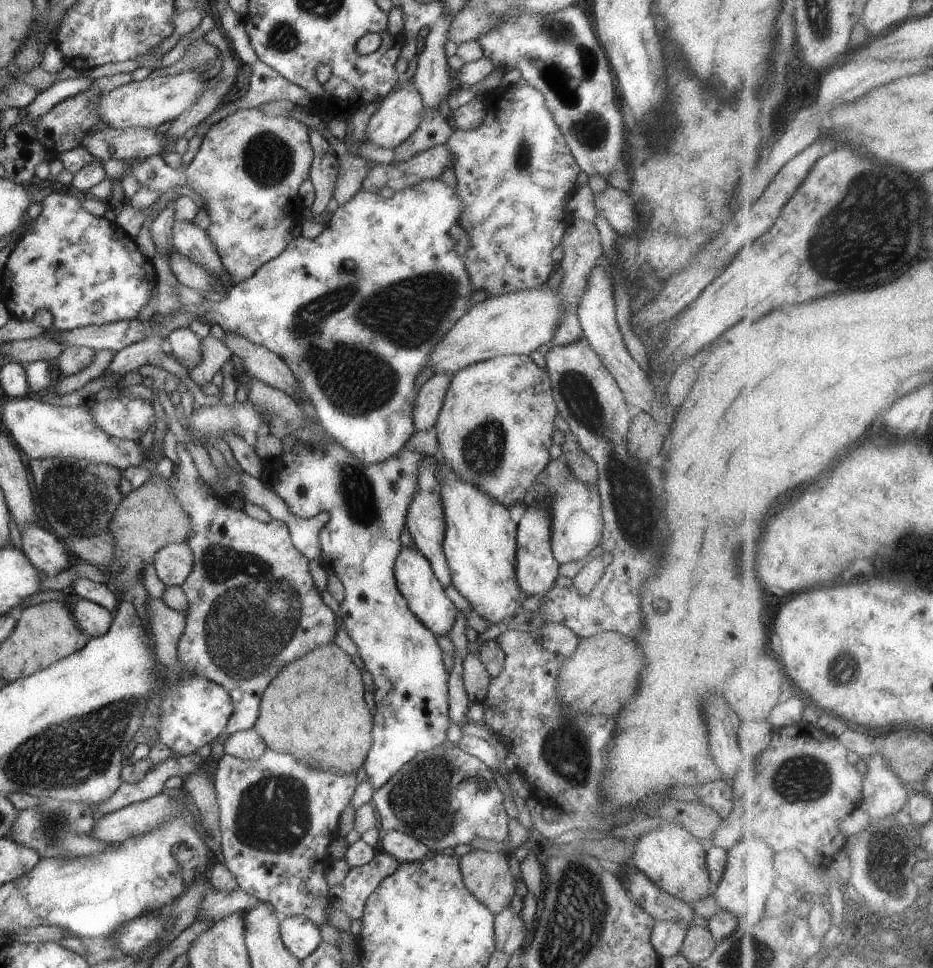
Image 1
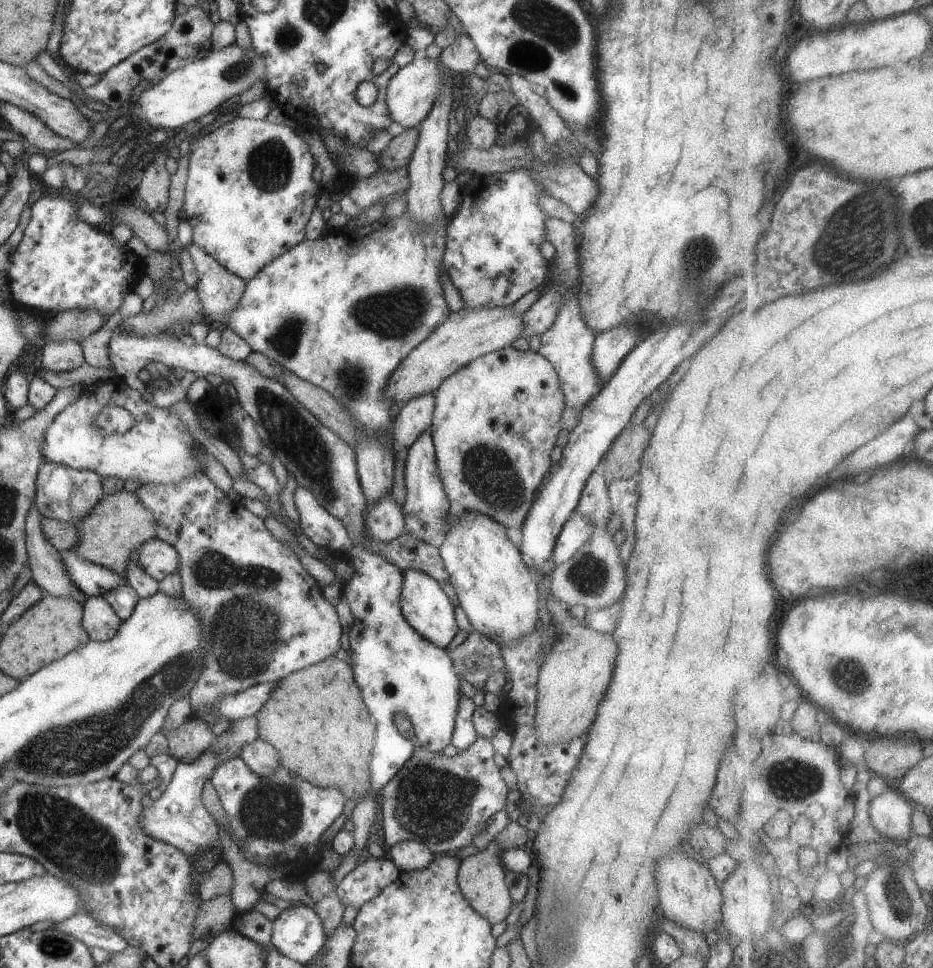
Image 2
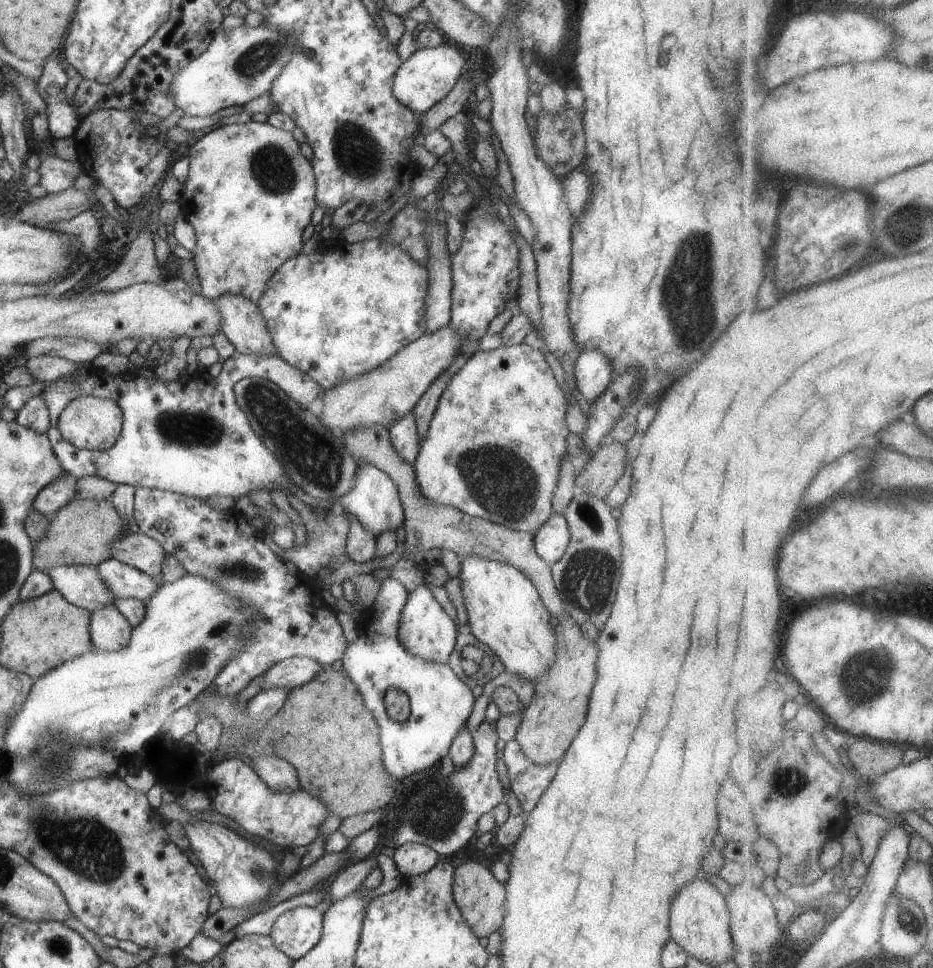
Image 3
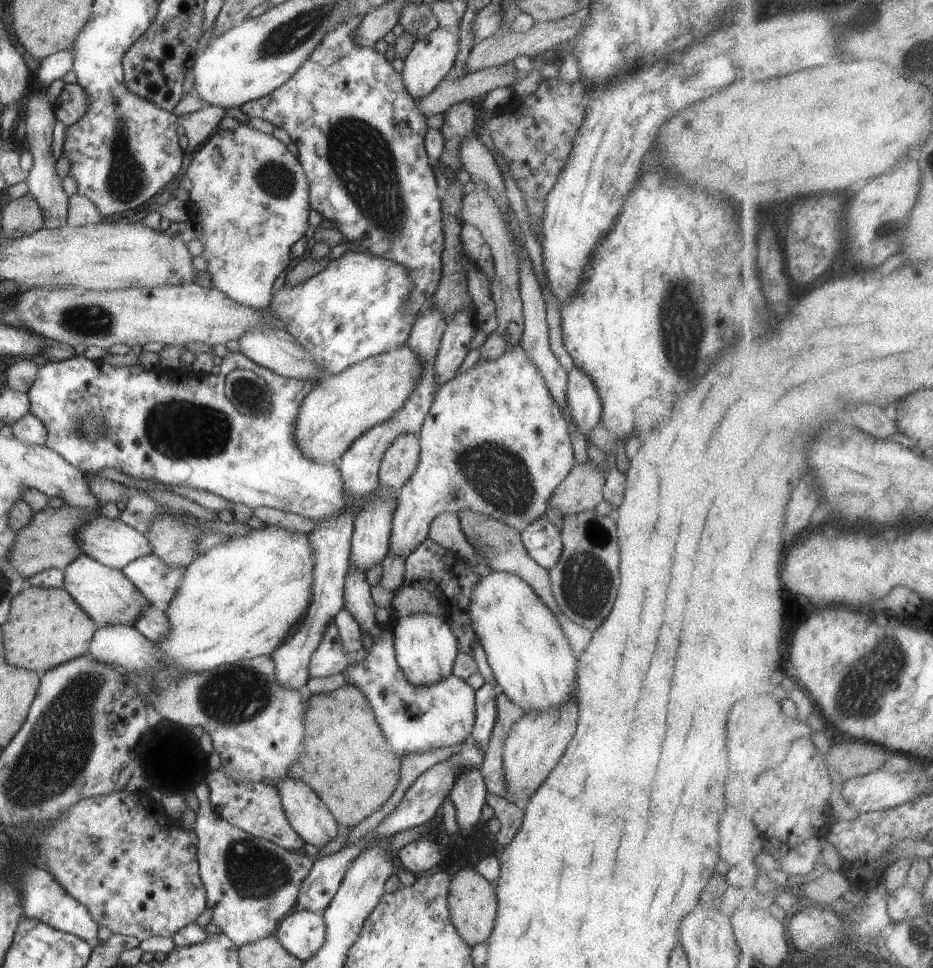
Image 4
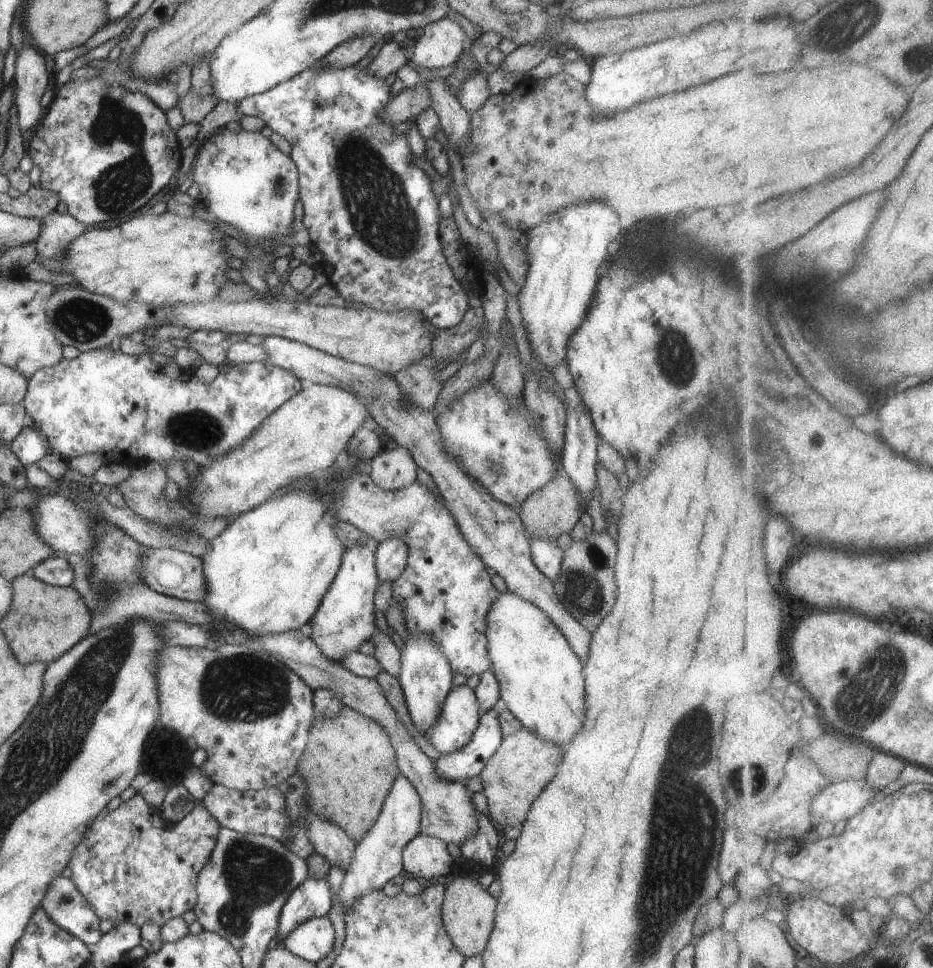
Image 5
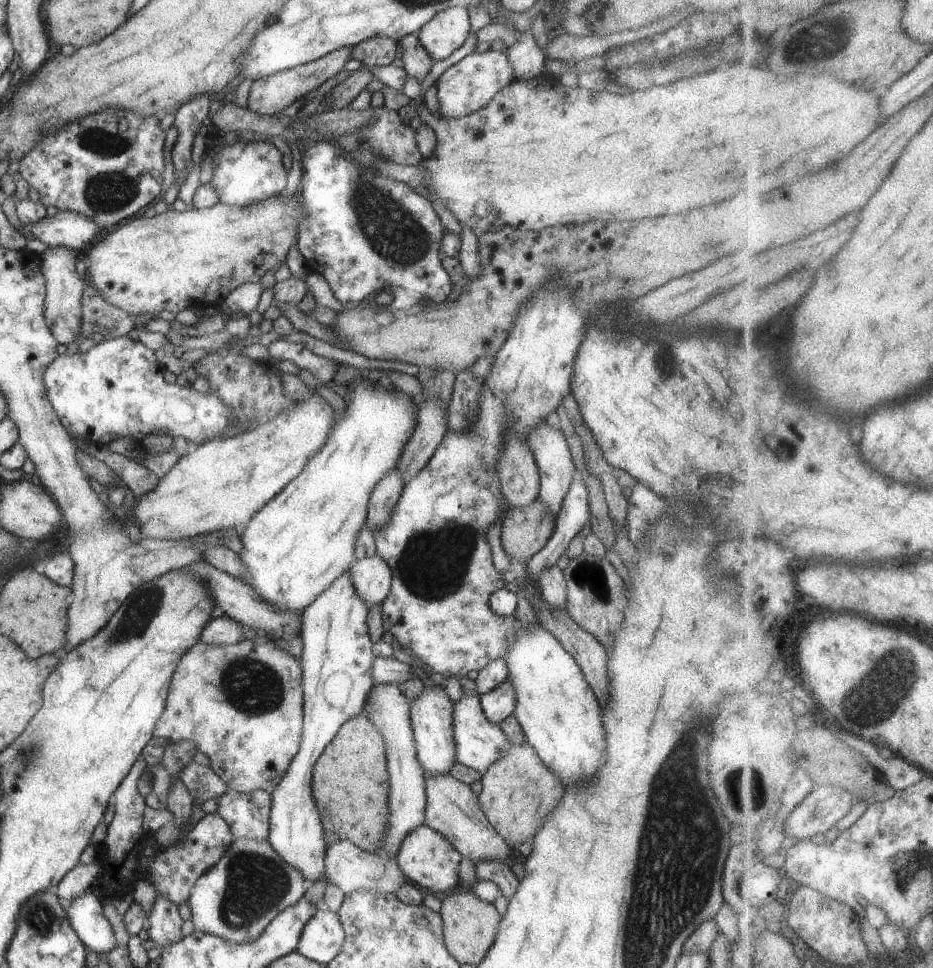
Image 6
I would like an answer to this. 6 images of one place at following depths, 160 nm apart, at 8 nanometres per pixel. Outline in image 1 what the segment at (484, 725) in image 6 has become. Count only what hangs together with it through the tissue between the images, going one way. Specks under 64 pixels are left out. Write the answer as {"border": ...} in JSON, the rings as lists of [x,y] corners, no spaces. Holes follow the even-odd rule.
{"border":[[[332,438],[319,441],[313,447],[300,447],[278,456],[274,463],[264,467],[271,470],[270,486],[284,499],[288,508],[300,518],[323,517],[319,539],[323,552],[322,564],[340,578],[344,585],[344,598],[339,602],[344,626],[357,646],[358,655],[374,683],[374,713],[372,715],[372,746],[368,751],[364,772],[374,790],[386,784],[398,770],[418,753],[446,744],[449,719],[448,677],[442,662],[442,649],[437,636],[428,630],[408,608],[395,579],[394,565],[403,546],[400,535],[405,529],[407,510],[417,491],[417,472],[423,459],[419,452],[405,446],[391,459],[369,465],[352,456]]]}

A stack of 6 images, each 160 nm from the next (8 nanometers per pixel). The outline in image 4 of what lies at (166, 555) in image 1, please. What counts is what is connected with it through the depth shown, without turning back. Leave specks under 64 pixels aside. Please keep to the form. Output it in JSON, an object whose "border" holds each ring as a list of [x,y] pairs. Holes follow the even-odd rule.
{"border":[[[104,515],[82,523],[75,532],[75,541],[81,555],[89,556],[113,569],[123,569],[130,561],[153,552],[144,533],[128,526],[120,519],[108,519]]]}

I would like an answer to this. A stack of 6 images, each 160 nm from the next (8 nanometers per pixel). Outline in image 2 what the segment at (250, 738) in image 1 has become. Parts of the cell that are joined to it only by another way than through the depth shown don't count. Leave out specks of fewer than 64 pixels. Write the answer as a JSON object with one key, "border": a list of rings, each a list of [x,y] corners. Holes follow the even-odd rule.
{"border":[[[258,737],[254,742],[241,748],[239,757],[261,777],[271,777],[280,766],[279,752],[267,742]]]}

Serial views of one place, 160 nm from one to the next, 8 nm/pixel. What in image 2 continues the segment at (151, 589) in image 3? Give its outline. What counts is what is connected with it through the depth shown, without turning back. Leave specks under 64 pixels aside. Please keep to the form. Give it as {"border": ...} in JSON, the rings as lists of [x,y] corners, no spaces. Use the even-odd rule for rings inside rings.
{"border":[[[72,550],[60,554],[71,581],[89,597],[103,597],[113,588],[128,585],[128,579],[124,575],[88,562]]]}

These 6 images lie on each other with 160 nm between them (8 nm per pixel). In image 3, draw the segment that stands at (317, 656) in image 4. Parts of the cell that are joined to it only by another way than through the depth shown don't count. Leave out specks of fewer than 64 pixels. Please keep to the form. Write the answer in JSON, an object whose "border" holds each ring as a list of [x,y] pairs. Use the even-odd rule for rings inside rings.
{"border":[[[310,657],[284,659],[271,667],[264,678],[262,691],[274,687],[293,689],[312,681],[323,671],[323,664]]]}

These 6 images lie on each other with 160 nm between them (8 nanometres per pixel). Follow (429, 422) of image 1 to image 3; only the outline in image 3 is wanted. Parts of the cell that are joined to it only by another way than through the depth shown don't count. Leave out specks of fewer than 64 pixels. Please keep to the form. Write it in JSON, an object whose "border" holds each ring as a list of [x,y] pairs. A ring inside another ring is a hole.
{"border":[[[412,412],[403,416],[388,428],[389,439],[396,454],[408,464],[412,464],[419,453],[421,438]]]}

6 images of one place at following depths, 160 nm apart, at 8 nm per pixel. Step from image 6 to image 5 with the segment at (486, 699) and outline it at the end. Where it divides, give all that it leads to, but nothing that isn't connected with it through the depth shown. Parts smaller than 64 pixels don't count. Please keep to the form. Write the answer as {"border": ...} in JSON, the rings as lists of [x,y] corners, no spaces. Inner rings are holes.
{"border":[[[502,704],[492,707],[487,711],[480,714],[479,723],[470,739],[470,742],[466,744],[456,752],[451,752],[449,755],[440,755],[435,760],[436,772],[445,779],[462,783],[465,786],[465,780],[472,777],[478,777],[479,772],[484,769],[486,761],[496,752],[496,749],[503,741],[503,732],[499,721],[499,710]]]}

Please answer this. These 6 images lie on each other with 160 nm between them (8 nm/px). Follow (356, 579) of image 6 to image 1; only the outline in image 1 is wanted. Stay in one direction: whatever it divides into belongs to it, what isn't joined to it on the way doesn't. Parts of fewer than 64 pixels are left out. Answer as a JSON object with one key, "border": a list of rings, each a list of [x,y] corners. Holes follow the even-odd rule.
{"border":[[[500,355],[485,361],[480,361],[476,364],[468,365],[466,369],[462,369],[451,378],[451,383],[449,384],[448,390],[445,392],[444,402],[435,424],[438,441],[437,456],[442,459],[444,465],[456,472],[460,479],[471,484],[485,495],[490,495],[506,508],[511,509],[525,500],[527,492],[531,490],[535,482],[539,479],[539,475],[552,460],[548,450],[553,444],[552,432],[557,428],[555,425],[557,416],[558,411],[556,401],[553,397],[553,388],[549,372],[534,363],[530,355]]]}

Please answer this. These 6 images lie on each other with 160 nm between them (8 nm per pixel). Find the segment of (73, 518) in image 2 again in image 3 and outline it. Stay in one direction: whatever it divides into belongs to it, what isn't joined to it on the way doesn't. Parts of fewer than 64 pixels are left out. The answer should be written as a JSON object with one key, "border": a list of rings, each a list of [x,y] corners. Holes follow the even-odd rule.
{"border":[[[65,474],[64,477],[56,479],[51,482],[47,487],[44,487],[32,502],[32,508],[46,515],[49,518],[68,504],[70,499],[75,498],[77,480]]]}

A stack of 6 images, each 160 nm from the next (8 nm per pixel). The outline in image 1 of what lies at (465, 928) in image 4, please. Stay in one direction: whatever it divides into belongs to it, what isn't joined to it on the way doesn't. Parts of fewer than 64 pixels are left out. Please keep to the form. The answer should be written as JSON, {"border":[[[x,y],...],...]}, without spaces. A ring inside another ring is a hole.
{"border":[[[474,849],[459,857],[464,886],[494,916],[510,907],[515,895],[515,880],[508,862],[508,856],[502,853],[481,849]]]}

